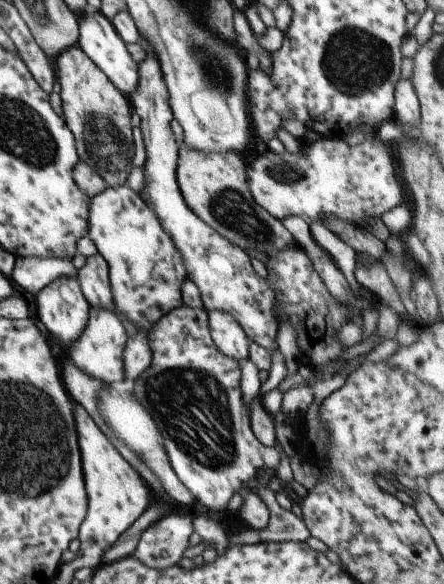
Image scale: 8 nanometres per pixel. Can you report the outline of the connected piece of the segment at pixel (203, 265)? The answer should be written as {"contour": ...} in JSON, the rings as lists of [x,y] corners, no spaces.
{"contour":[[[142,37],[139,43],[145,57],[136,62],[137,87],[129,95],[131,110],[140,119],[140,132],[145,152],[143,165],[144,186],[139,197],[157,216],[161,227],[167,232],[175,247],[184,259],[186,277],[197,287],[203,309],[229,312],[241,329],[248,335],[250,342],[266,349],[269,353],[277,349],[275,335],[278,329],[276,316],[276,299],[274,291],[264,279],[255,274],[248,255],[239,247],[230,244],[227,239],[203,223],[185,205],[176,184],[176,161],[178,143],[169,128],[172,111],[168,104],[168,91],[162,78],[160,65],[150,43]]]}

